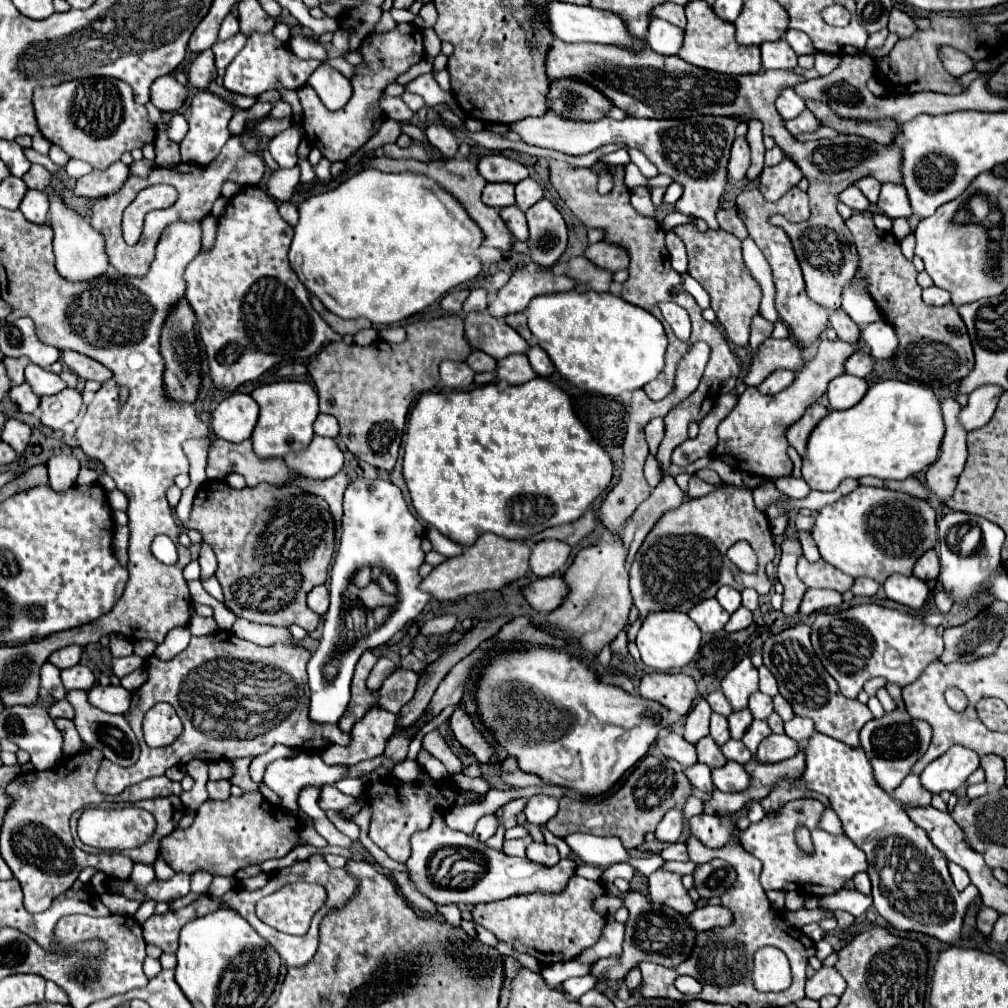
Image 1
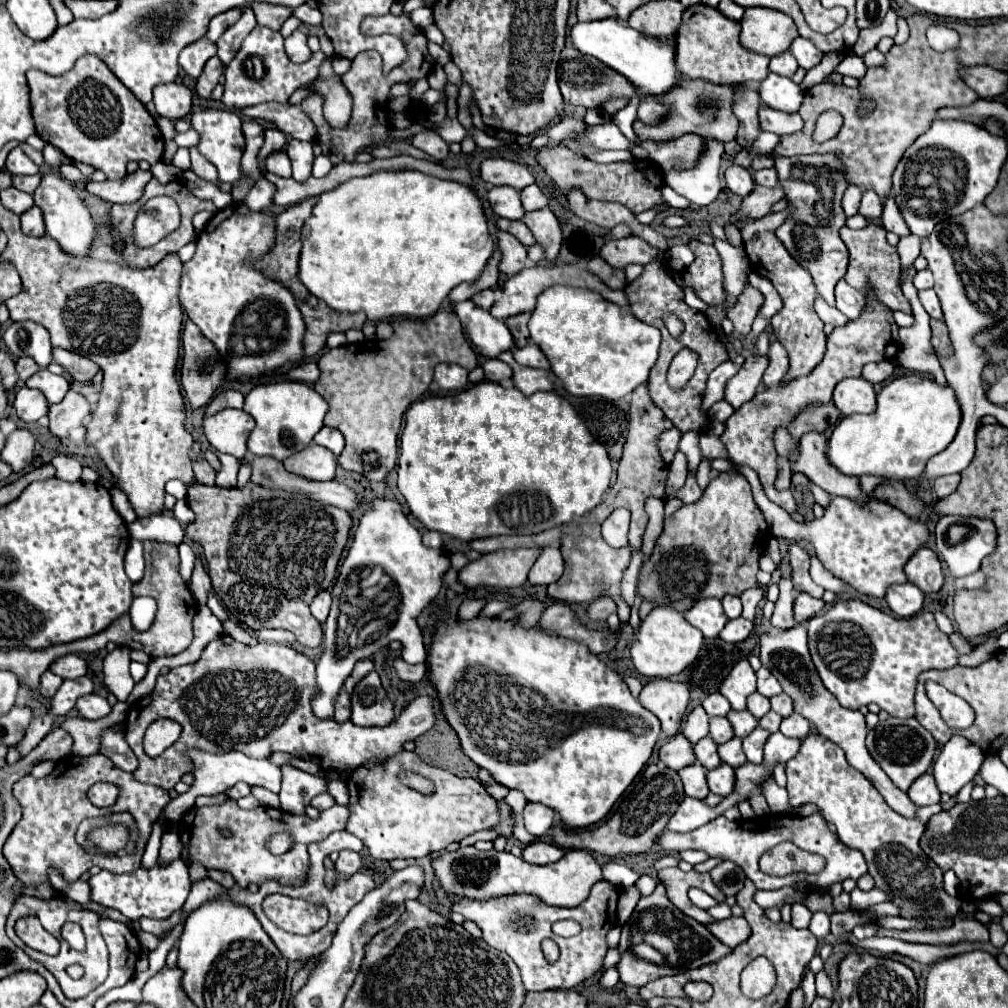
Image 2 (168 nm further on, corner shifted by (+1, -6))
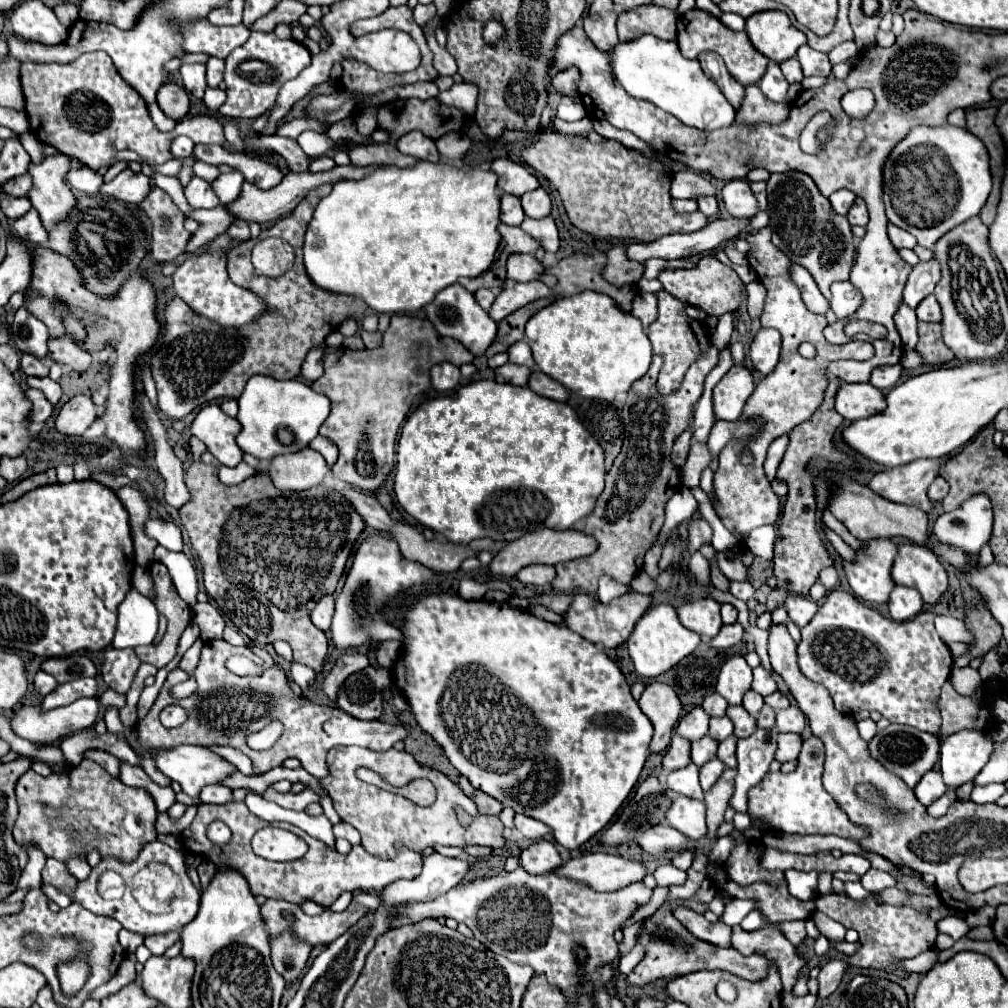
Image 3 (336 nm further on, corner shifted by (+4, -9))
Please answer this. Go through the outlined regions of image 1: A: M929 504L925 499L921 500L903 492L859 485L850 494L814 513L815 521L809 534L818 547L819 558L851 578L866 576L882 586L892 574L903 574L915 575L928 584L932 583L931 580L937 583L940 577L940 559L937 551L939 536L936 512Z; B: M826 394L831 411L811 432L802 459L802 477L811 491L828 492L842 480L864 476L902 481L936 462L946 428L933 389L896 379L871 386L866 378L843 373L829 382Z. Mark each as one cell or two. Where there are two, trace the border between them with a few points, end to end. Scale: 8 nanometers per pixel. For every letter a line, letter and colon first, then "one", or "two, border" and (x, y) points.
A: two, border (936, 548), (928, 550), (913, 565), (912, 574)
B: two, border (870, 385), (864, 396), (851, 407), (831, 410)

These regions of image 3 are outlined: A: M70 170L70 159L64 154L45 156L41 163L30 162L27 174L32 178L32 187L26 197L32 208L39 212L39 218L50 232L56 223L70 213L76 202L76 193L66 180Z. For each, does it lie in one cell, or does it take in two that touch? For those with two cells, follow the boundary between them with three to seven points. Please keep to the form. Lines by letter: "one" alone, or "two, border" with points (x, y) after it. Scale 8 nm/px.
A: one

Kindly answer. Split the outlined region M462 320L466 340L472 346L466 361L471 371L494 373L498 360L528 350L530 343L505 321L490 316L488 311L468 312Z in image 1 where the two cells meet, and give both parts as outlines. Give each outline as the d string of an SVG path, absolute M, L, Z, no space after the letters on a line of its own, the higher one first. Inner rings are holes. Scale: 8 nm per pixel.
M488 311L468 312L462 320L466 340L472 349L482 350L497 361L528 350L530 343L505 321L490 316Z
M472 349L471 354L467 357L467 366L471 367L471 371L476 373L495 372L497 360L493 356L488 356L482 350Z

